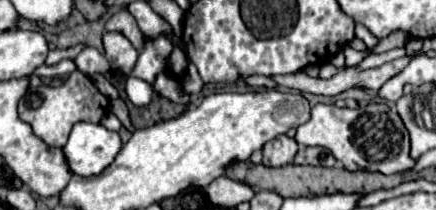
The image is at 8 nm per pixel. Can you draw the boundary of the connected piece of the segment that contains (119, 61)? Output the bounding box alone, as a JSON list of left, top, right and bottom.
[103,32,139,74]

